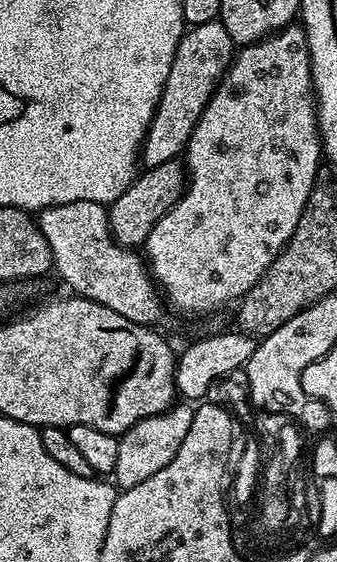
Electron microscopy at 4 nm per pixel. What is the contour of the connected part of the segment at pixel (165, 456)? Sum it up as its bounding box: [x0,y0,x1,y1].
[112,402,194,490]

